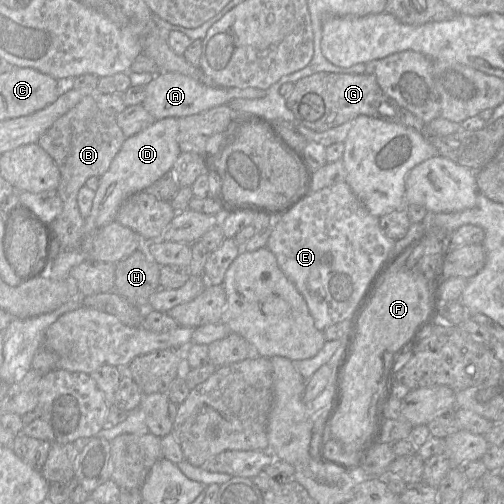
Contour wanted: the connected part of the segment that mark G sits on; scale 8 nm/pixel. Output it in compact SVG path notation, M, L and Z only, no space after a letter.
M319 72L319 73L312 74L310 76L307 76L305 78L302 78L295 83L293 91L286 101L286 107L292 111L296 120L299 121L300 124L302 124L304 127L311 129L313 131L316 131L316 132L327 131L329 129L340 126L343 123L347 123L347 122L355 119L357 116L366 115L369 117L378 118L378 119L386 121L386 122L401 124L401 125L407 126L409 128L413 128L416 131L418 131L419 133L421 133L429 142L430 142L431 136L445 136L445 135L432 135L431 133L429 133L427 124L421 118L417 117L412 112L410 112L406 108L399 105L393 98L387 96L383 92L381 87L379 86L378 82L376 80L376 77L374 75L370 75L370 74L366 74L366 73L364 73L364 74L340 74L340 73Z

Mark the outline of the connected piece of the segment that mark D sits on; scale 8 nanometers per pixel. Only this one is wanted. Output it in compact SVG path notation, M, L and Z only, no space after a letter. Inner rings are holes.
M164 118L125 139L107 171L99 177L91 212L85 218L85 236L94 237L102 227L115 220L120 206L129 196L145 191L147 187L172 170L178 156L183 153L178 145L178 130L178 119Z

